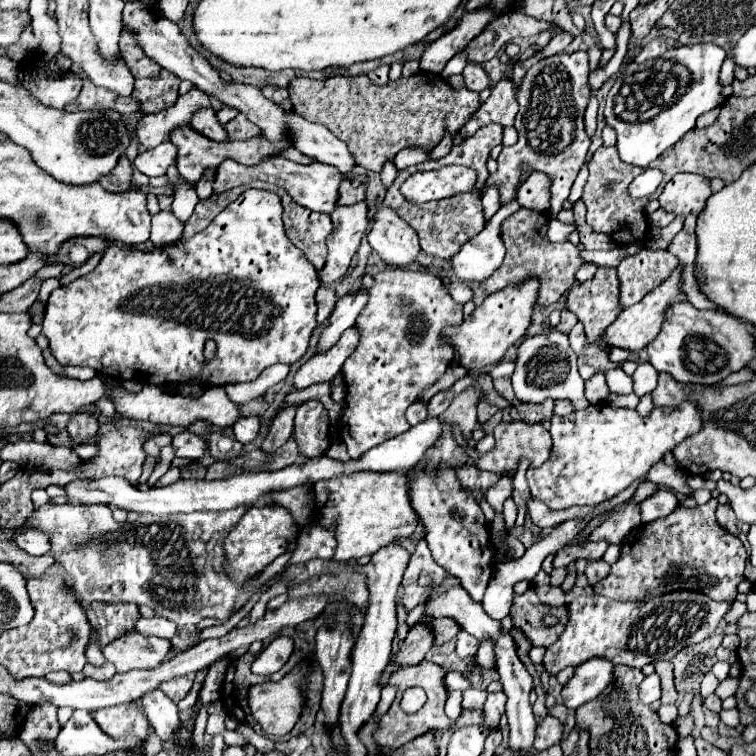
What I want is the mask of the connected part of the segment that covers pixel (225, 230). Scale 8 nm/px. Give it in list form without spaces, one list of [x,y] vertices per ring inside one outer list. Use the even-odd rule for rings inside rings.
[[[249,188],[245,190],[235,202],[231,202],[223,212],[219,212],[215,216],[215,220],[197,236],[193,236],[191,240],[177,240],[175,244],[169,246],[159,246],[143,252],[143,250],[123,250],[117,246],[111,246],[103,252],[101,262],[97,264],[95,270],[91,270],[89,274],[73,280],[69,286],[59,286],[57,290],[53,290],[53,294],[47,300],[45,306],[45,320],[43,320],[43,336],[47,336],[49,340],[49,350],[55,356],[55,360],[63,366],[89,366],[93,370],[97,370],[103,376],[111,376],[115,380],[139,380],[143,384],[157,384],[163,386],[167,382],[179,384],[179,382],[203,382],[205,386],[225,386],[231,382],[253,382],[267,366],[277,364],[277,362],[285,362],[285,364],[293,364],[297,362],[307,346],[309,346],[309,338],[317,326],[315,322],[315,292],[319,288],[319,276],[317,270],[313,268],[313,264],[309,264],[309,260],[299,252],[299,248],[295,248],[289,238],[285,236],[283,230],[283,206],[281,200],[275,192],[269,190],[255,190]],[[251,286],[261,292],[273,306],[277,306],[277,316],[273,316],[269,320],[267,328],[261,328],[257,322],[251,320]],[[207,340],[215,340],[217,342],[217,354],[215,360],[211,360],[209,364],[205,364],[203,358],[203,348]]]

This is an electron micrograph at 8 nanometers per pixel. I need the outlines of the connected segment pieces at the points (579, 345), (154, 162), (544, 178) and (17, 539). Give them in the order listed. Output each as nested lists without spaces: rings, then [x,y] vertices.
[[[577,322],[575,328],[569,332],[569,342],[571,342],[571,348],[575,354],[581,354],[587,346],[587,340],[585,340],[585,334],[583,334],[583,324]]]
[[[165,140],[165,144],[159,144],[157,148],[145,150],[143,154],[139,154],[133,160],[133,164],[145,176],[163,176],[167,172],[167,168],[171,164],[175,164],[175,160],[177,160],[177,146],[169,140]]]
[[[533,172],[525,184],[519,188],[517,192],[519,204],[533,208],[533,210],[541,210],[541,212],[549,212],[549,200],[551,200],[551,178],[543,172]]]
[[[37,530],[19,532],[19,534],[13,536],[13,542],[33,556],[43,556],[43,554],[49,552],[49,538],[43,532],[37,532]]]

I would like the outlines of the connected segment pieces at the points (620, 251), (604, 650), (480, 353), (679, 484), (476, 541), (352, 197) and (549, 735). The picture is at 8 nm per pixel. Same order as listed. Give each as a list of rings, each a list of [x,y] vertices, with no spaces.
[[[613,248],[609,252],[603,252],[603,250],[595,250],[595,252],[589,252],[589,250],[583,250],[581,256],[585,262],[593,262],[597,266],[603,266],[603,268],[617,268],[617,264],[625,258],[625,254],[631,254],[629,248]]]
[[[673,590],[661,596],[647,596],[641,602],[617,602],[591,596],[587,604],[569,604],[567,608],[569,622],[559,640],[545,652],[543,662],[549,674],[557,674],[565,666],[579,666],[595,656],[605,656],[615,664],[633,668],[643,668],[655,660],[671,660],[683,648],[715,634],[729,604],[715,602],[695,590]]]
[[[531,276],[519,284],[509,284],[503,290],[489,294],[481,306],[473,310],[471,316],[463,320],[457,328],[445,328],[447,342],[459,352],[461,366],[469,372],[479,372],[487,366],[493,366],[503,360],[505,352],[525,336],[531,326],[533,308],[539,298],[539,278]]]
[[[659,462],[651,468],[651,472],[645,476],[645,480],[651,480],[659,486],[667,486],[667,488],[673,488],[675,492],[679,492],[681,496],[689,496],[691,488],[687,486],[687,480],[685,480],[685,474],[683,472],[675,472],[671,466],[667,466],[665,462]]]
[[[445,468],[441,474],[415,474],[411,476],[411,504],[413,508],[417,510],[417,514],[421,516],[421,524],[425,526],[425,540],[429,542],[429,548],[431,548],[431,554],[433,558],[437,560],[437,564],[441,564],[451,576],[459,578],[461,586],[473,596],[473,598],[483,598],[485,588],[491,580],[491,572],[493,572],[493,564],[495,564],[495,546],[491,542],[491,536],[489,536],[489,528],[487,528],[487,520],[479,508],[479,504],[473,500],[473,496],[469,496],[457,476],[455,476],[455,470],[453,468]]]
[[[345,180],[345,184],[341,184],[341,196],[339,196],[337,204],[355,204],[355,202],[361,202],[361,200],[365,200],[365,194],[367,194],[367,186],[365,184],[355,188],[349,180]]]
[[[547,716],[539,726],[537,726],[537,736],[535,736],[535,750],[547,750],[553,744],[561,742],[563,734],[563,724],[555,716]]]

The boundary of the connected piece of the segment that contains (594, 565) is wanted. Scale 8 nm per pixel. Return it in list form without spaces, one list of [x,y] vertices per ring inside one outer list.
[[[597,560],[597,562],[591,562],[591,564],[587,566],[587,570],[585,570],[589,584],[593,586],[593,584],[597,584],[597,580],[605,578],[605,576],[609,574],[609,568],[611,568],[611,566],[609,566],[605,560]]]

